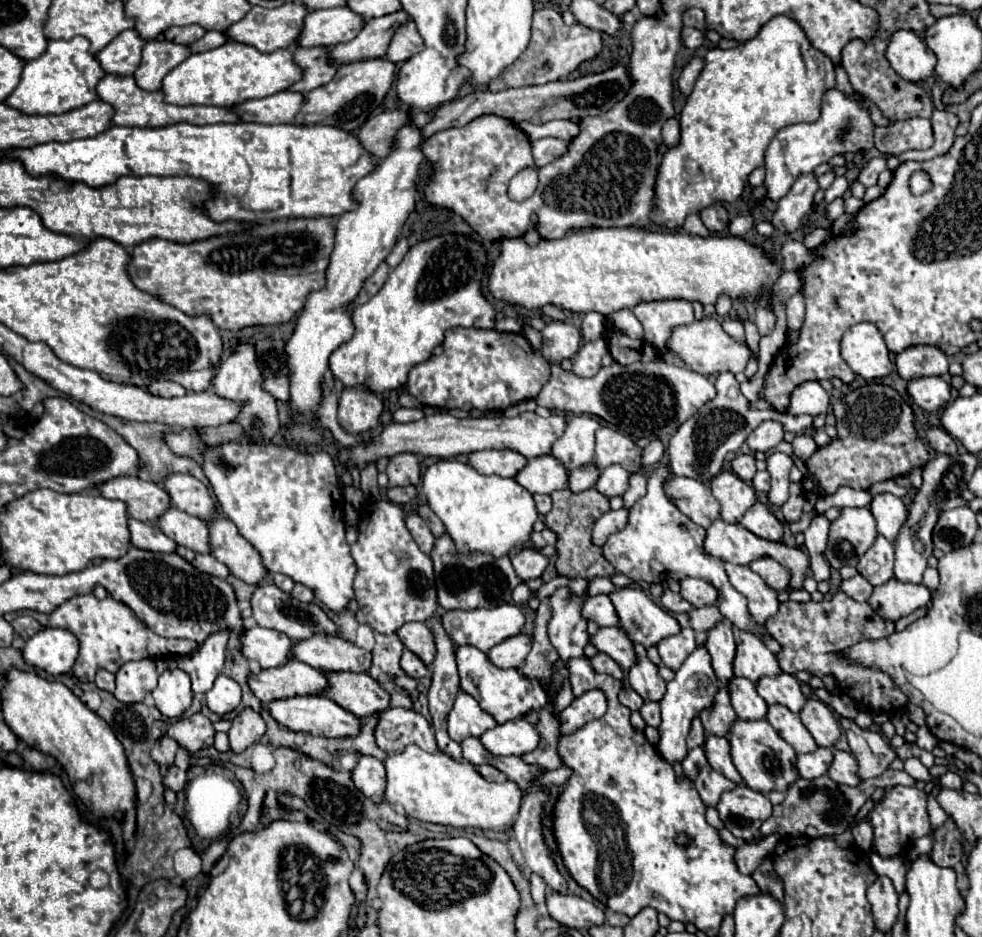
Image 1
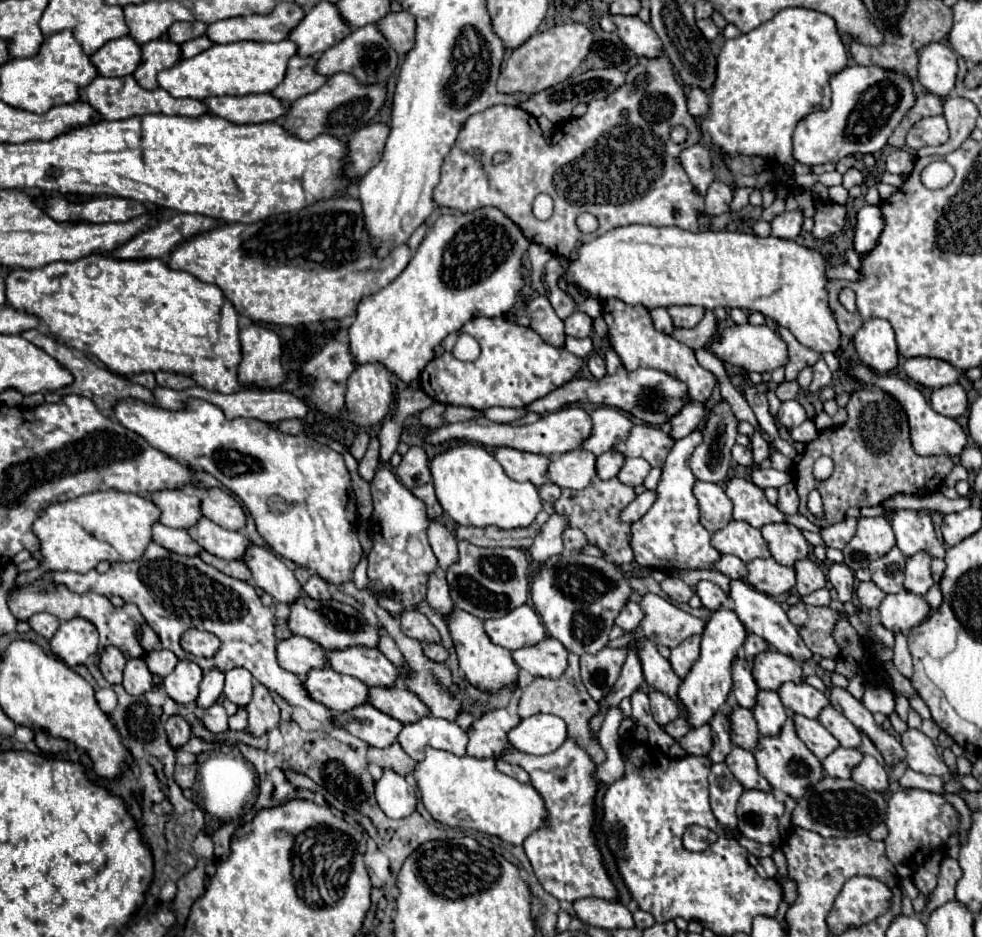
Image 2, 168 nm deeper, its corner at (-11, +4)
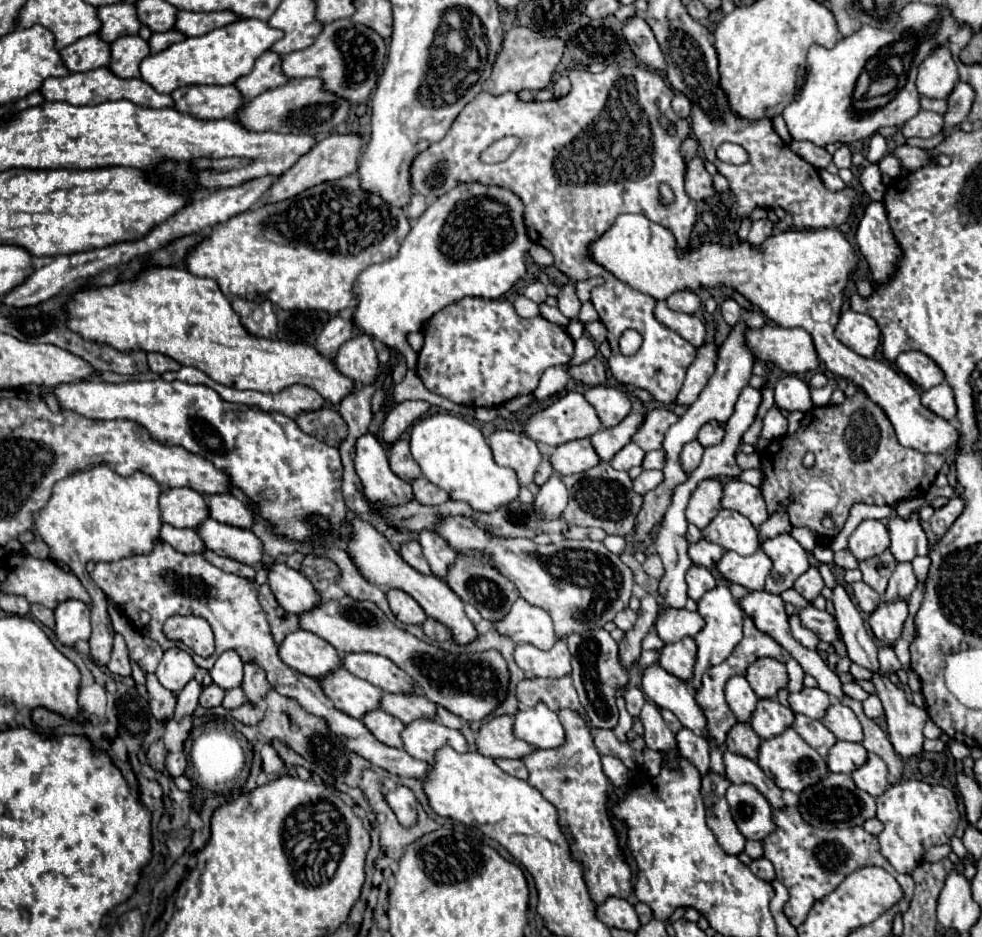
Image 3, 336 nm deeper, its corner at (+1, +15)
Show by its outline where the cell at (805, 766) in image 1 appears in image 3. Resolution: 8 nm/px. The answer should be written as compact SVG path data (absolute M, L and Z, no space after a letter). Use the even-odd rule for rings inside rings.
M837 741L825 757L829 771L833 773L851 773L853 769L863 765L865 759L867 759L867 751L863 749L863 745L849 741Z

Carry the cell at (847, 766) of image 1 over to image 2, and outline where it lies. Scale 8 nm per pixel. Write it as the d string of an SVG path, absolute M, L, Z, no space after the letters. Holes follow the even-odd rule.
M865 756L863 762L857 768L853 768L853 780L873 792L883 794L889 790L889 776L873 756Z

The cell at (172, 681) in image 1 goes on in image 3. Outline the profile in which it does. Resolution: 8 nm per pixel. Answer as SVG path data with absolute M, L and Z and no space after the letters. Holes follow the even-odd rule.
M173 647L165 651L155 675L165 689L179 693L187 685L187 681L195 677L195 671L197 671L197 665L193 663L191 655L187 651Z

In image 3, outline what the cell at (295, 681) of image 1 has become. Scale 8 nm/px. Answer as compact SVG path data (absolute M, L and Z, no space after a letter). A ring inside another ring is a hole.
M337 667L325 677L319 677L325 697L343 713L361 719L363 713L371 709L379 709L379 701L383 691L353 673L345 667Z

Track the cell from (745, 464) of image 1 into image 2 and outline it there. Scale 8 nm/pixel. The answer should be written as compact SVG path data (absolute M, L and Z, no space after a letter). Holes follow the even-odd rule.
M735 444L735 448L731 448L731 458L733 458L737 464L741 464L741 466L755 468L753 458L751 458L751 450L749 450L749 448L745 448L745 446Z

